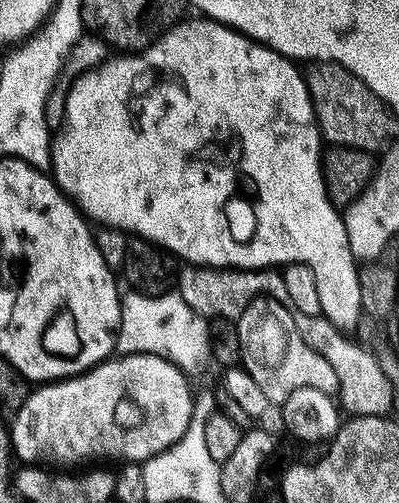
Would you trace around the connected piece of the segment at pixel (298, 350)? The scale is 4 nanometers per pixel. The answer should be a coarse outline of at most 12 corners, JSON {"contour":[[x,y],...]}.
{"contour":[[260,296],[236,318],[241,368],[271,406],[300,387],[337,394],[331,364],[289,304]]}

